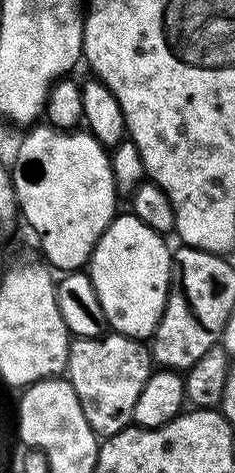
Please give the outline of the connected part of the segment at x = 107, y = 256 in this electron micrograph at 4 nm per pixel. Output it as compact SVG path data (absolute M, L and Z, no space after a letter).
M132 212L123 214L114 217L111 225L105 229L103 236L97 241L93 256L89 259L87 273L95 284L99 304L103 304L106 323L118 334L145 340L157 331L157 325L165 311L165 301L169 295L171 250L170 247L165 247L166 239L151 228L147 228L143 220L139 220Z

